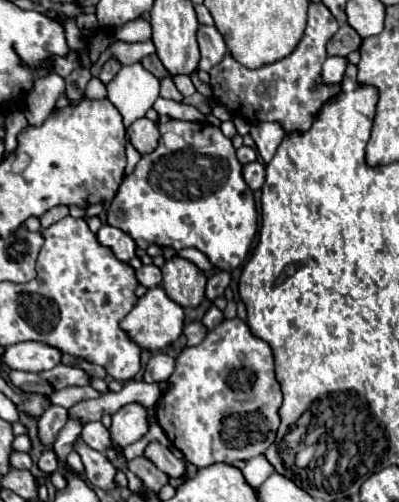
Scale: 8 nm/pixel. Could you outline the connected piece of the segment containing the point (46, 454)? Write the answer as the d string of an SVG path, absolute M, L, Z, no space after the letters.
M45 449L45 451L41 453L41 457L39 457L39 461L37 461L37 467L39 467L43 473L53 473L53 471L57 471L57 459L55 459L55 455L53 455L51 449Z

